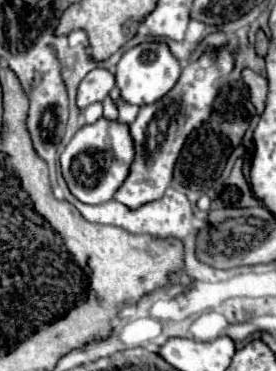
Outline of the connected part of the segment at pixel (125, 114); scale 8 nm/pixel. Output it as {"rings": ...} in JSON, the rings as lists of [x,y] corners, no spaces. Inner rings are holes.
{"rings":[[[121,98],[117,100],[117,108],[119,108],[119,122],[123,122],[123,124],[131,124],[131,122],[135,120],[137,112],[139,112],[137,106],[127,104],[127,102],[123,102]]]}

